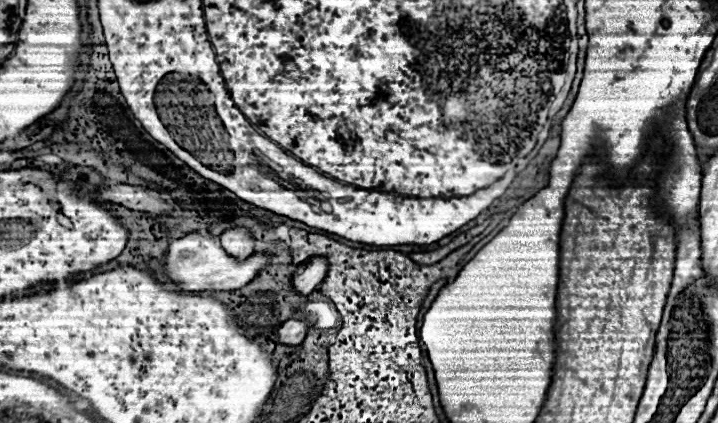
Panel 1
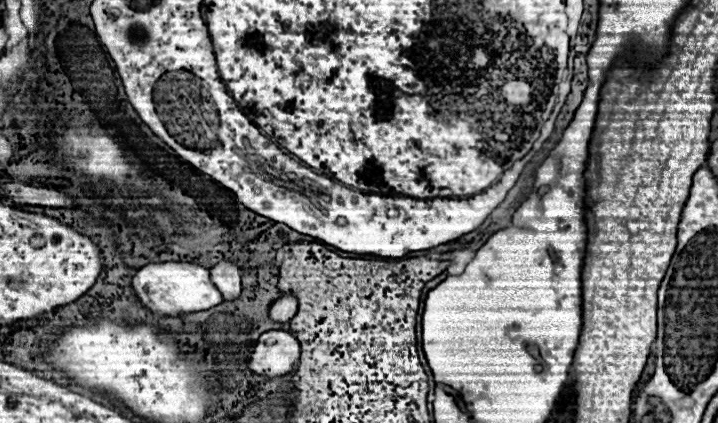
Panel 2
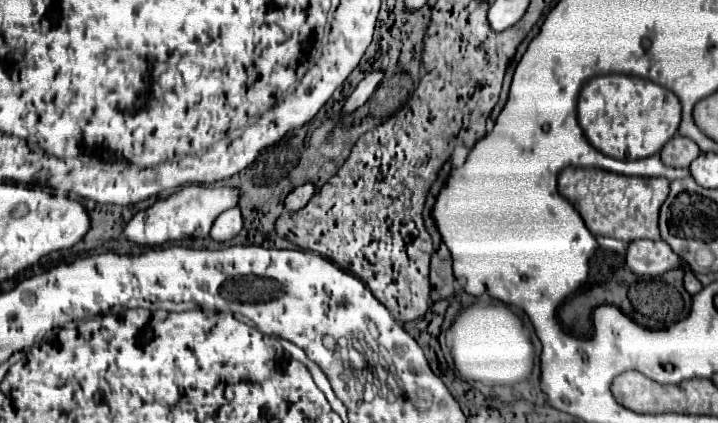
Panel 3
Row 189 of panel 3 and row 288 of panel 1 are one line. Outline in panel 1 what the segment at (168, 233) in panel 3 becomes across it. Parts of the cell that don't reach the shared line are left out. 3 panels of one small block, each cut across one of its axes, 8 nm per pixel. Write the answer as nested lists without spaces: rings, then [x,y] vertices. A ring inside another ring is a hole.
[[[190,232],[178,240],[174,240],[164,258],[166,274],[170,280],[184,292],[204,292],[204,290],[236,290],[246,286],[264,266],[270,264],[270,252],[254,252],[246,260],[236,260],[226,254],[220,242],[208,232]]]

